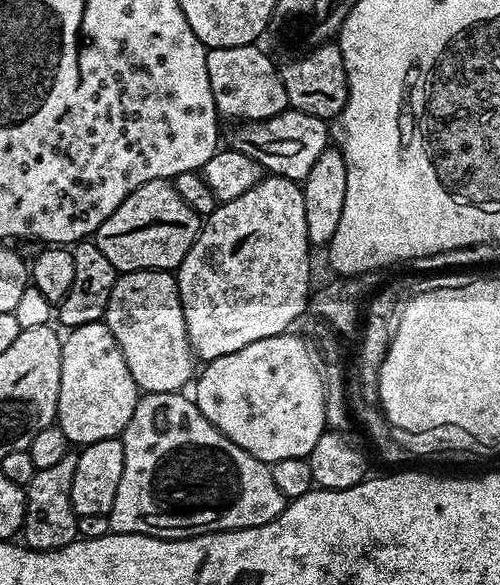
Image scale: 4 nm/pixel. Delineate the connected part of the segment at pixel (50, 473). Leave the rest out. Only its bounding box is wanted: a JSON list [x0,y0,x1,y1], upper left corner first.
[21,452,79,549]

